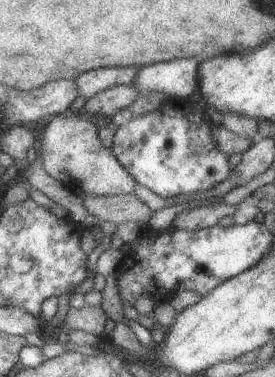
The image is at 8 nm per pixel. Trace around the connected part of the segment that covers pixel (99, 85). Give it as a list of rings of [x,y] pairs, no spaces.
[[[111,67],[100,68],[82,73],[76,83],[80,96],[90,99],[107,89],[124,84],[134,84],[138,79],[141,67]]]

